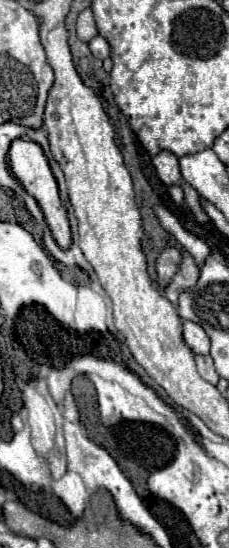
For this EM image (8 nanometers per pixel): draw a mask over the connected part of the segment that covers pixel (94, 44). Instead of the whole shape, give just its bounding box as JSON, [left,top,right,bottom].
[90,36,110,60]

